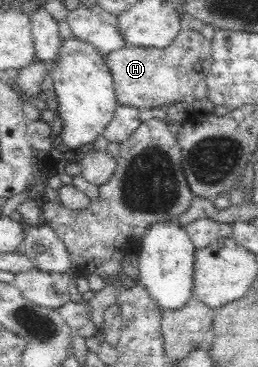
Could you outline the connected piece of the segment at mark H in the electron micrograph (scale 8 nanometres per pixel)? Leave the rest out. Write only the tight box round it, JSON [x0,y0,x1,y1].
[105,28,213,109]

